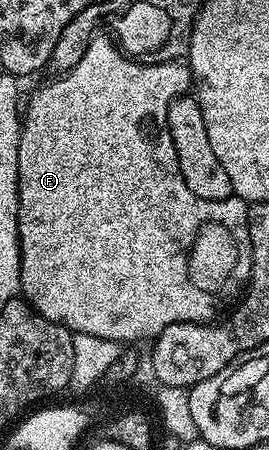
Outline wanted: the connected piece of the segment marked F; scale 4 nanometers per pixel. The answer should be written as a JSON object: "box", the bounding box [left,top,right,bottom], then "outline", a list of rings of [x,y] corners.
{"box":[18,35,252,343],"outline":[[[96,35],[88,43],[88,51],[84,51],[84,59],[80,59],[80,63],[76,63],[76,67],[72,67],[68,72],[55,76],[55,81],[50,81],[47,85],[42,85],[30,97],[30,102],[25,102],[24,116],[22,119],[22,134],[20,135],[20,155],[18,156],[18,238],[20,239],[20,251],[22,252],[22,266],[20,267],[20,279],[22,287],[21,296],[33,305],[34,310],[40,315],[44,315],[44,319],[54,321],[58,325],[62,325],[71,333],[87,333],[88,335],[96,335],[100,339],[108,339],[109,341],[121,341],[129,343],[129,341],[142,341],[153,339],[160,335],[160,331],[164,331],[164,327],[172,327],[172,323],[210,323],[215,320],[214,317],[234,296],[241,294],[247,288],[250,280],[250,268],[252,267],[252,243],[250,242],[250,228],[248,227],[247,202],[240,197],[232,196],[223,201],[212,202],[208,199],[200,199],[188,189],[187,183],[184,181],[184,175],[180,171],[180,163],[177,162],[176,147],[173,146],[172,135],[169,133],[169,124],[166,121],[166,112],[169,105],[176,100],[177,97],[189,94],[192,89],[192,74],[190,66],[186,63],[178,61],[155,61],[151,60],[150,65],[145,65],[142,61],[133,61],[117,44],[113,45],[109,41],[109,36]]]}

